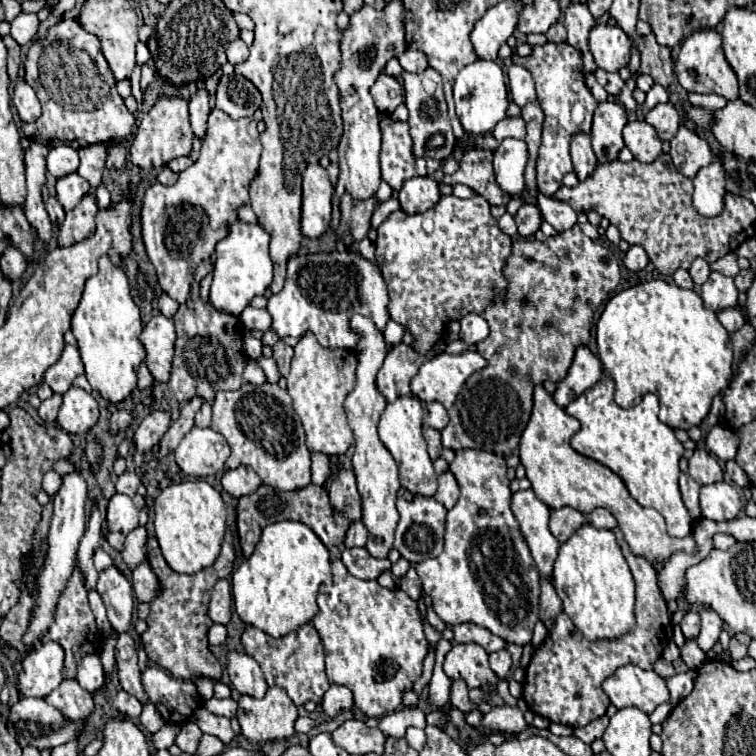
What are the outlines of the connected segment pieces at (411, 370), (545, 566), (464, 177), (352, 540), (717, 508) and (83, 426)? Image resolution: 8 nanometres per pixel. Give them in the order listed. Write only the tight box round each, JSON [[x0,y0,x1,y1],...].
[[376,343,445,402],[512,488,560,578],[444,148,510,206],[344,528,368,548],[700,482,742,522],[58,388,98,434]]

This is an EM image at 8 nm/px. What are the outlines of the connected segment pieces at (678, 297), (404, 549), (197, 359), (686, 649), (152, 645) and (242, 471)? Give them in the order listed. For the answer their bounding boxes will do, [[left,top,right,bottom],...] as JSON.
[[596,280,732,430],[394,496,446,562],[170,260,250,402],[680,640,706,670],[142,528,236,680],[222,466,262,498]]

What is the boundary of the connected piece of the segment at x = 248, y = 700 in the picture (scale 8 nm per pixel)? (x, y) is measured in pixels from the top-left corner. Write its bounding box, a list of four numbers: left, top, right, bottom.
[238,686,298,744]

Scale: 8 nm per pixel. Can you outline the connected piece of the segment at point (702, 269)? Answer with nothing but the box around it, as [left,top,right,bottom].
[690,258,710,286]

